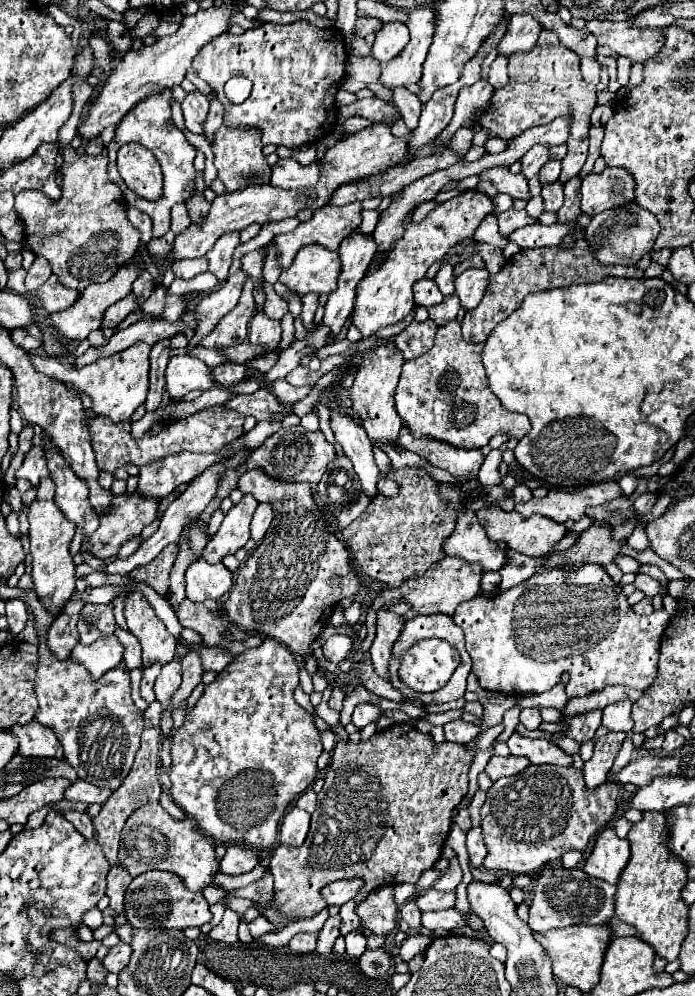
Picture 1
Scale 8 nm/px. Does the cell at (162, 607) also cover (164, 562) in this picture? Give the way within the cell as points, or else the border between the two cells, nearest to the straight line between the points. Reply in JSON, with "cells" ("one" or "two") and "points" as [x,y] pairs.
{"cells":"two","points":[[137,581],[150,585],[151,587],[153,587],[153,589],[155,589],[155,591],[157,591],[159,595],[166,597]]}

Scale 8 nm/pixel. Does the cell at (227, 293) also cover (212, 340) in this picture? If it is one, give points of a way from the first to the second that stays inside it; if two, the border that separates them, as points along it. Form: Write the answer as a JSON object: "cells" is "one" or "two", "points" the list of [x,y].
{"cells":"two","points":[[198,344],[203,337],[209,335],[217,327],[222,318],[234,309],[234,306],[237,306],[241,298],[243,285],[246,278],[248,278]]}

